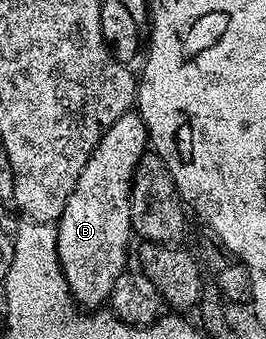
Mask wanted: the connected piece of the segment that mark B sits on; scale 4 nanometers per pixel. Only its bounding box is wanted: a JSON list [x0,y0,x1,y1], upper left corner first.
[56,111,149,307]

